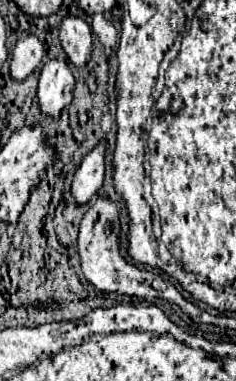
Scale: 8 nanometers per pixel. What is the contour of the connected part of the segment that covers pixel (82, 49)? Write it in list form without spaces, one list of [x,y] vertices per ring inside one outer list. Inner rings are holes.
[[[66,17],[60,27],[60,45],[76,67],[84,67],[92,53],[92,33],[80,17]]]

